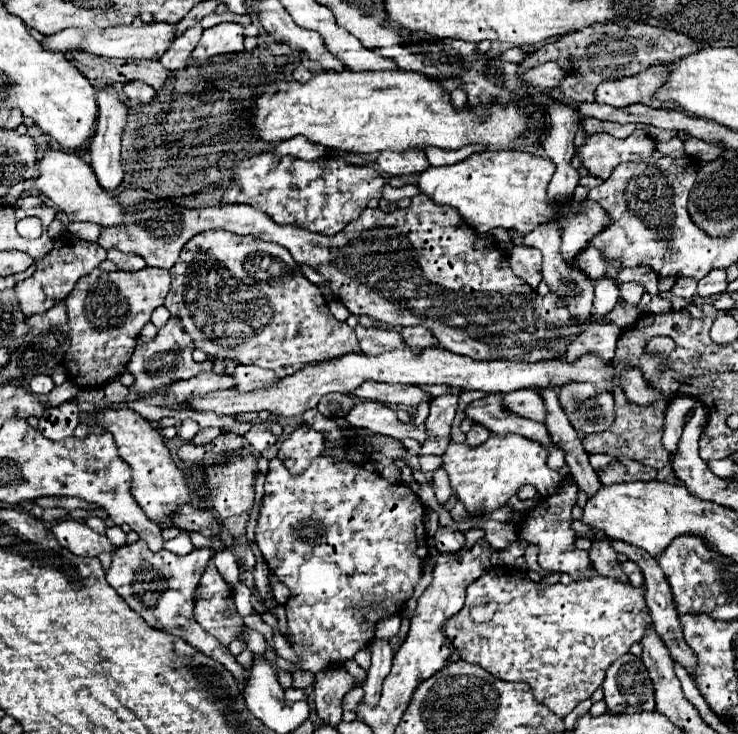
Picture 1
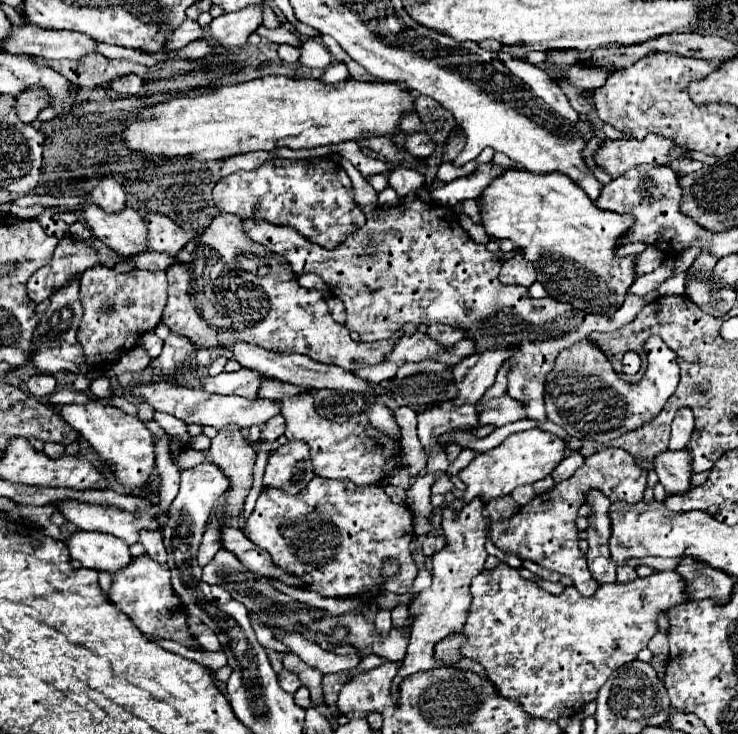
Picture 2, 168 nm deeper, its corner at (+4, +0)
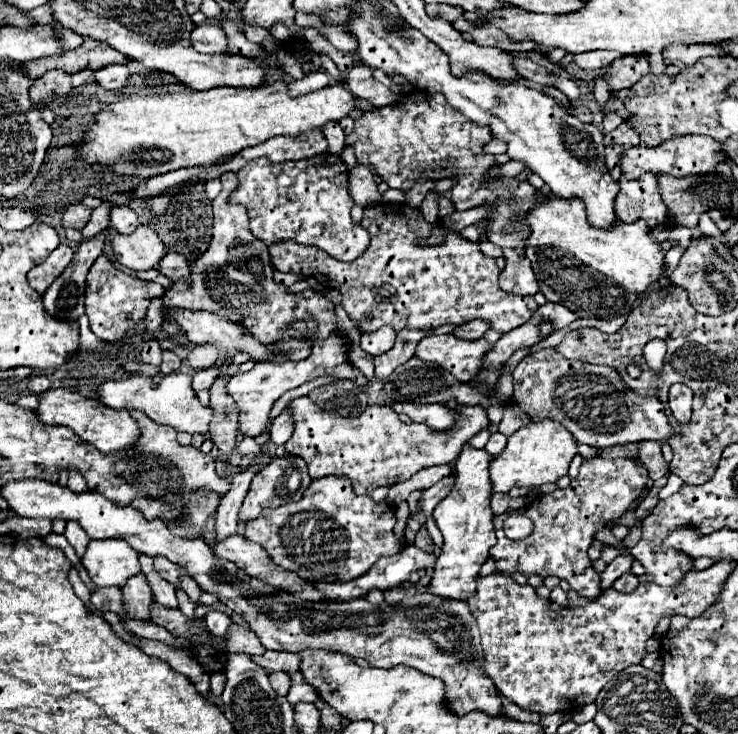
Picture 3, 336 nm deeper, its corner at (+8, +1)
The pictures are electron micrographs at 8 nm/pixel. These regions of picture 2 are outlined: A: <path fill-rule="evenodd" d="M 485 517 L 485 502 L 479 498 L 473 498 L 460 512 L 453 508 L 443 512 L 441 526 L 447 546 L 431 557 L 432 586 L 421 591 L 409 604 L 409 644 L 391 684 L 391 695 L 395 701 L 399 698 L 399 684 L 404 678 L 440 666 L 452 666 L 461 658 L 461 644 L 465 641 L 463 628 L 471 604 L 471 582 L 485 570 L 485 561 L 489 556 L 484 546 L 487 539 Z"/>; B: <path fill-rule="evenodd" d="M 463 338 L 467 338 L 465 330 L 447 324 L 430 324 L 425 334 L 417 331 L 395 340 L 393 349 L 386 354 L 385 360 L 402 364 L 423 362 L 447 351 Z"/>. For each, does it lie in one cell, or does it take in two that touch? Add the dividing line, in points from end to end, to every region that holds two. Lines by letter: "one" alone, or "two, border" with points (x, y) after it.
A: two, border (462, 633), (446, 635), (434, 647), (434, 654), (446, 665)
B: two, border (425, 334), (436, 341), (447, 348)

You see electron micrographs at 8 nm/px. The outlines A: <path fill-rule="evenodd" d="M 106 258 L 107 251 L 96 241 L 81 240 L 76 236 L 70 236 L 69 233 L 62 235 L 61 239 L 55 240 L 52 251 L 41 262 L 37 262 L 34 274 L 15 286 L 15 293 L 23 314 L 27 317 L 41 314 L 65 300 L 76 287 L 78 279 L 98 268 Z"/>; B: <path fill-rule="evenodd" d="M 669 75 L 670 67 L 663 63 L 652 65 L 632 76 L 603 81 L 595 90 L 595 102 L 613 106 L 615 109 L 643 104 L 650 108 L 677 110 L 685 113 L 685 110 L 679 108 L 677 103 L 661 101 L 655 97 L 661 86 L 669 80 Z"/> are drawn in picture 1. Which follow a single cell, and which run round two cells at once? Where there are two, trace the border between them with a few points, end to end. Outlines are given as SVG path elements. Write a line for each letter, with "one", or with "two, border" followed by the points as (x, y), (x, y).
A: one
B: one

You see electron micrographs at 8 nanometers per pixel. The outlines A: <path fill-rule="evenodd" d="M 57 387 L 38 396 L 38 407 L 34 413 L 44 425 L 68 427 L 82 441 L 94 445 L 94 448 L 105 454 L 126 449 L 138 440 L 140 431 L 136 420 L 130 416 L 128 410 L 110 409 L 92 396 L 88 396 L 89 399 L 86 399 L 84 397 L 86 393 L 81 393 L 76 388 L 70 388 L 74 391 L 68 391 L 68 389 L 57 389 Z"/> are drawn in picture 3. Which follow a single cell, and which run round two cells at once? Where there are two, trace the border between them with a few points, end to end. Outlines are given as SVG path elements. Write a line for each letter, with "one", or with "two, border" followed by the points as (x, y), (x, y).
A: one

